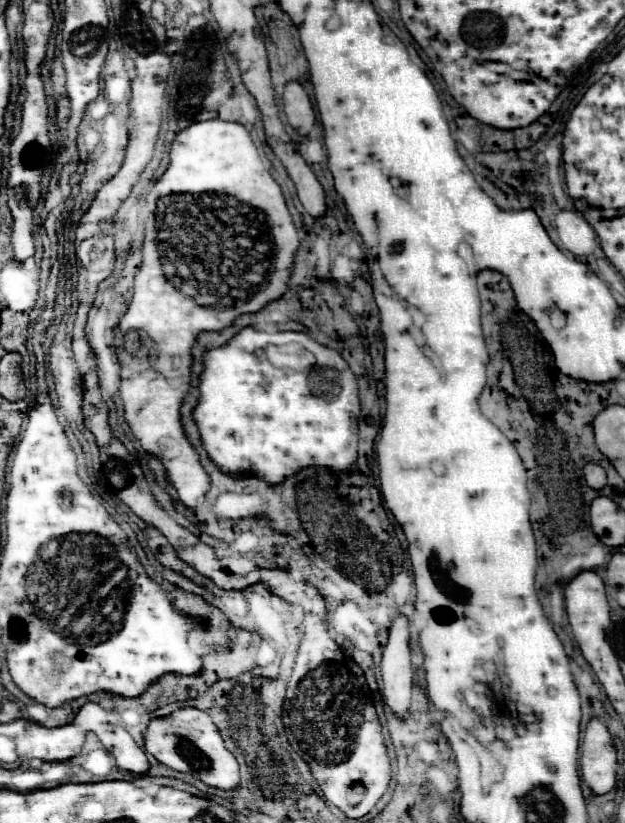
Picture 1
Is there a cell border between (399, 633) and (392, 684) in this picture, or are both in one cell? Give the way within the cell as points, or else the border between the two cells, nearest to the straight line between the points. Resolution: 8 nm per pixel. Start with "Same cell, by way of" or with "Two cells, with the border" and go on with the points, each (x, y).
Same cell, by way of (397, 659)

